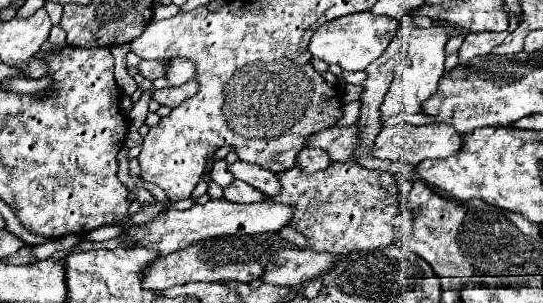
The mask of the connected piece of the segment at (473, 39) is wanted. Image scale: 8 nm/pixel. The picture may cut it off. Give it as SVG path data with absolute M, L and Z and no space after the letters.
M508 31L504 33L470 33L466 35L460 51L458 51L458 59L460 63L470 63L474 57L480 57L480 55L488 55L490 49L494 45L500 45L500 41L508 35Z

